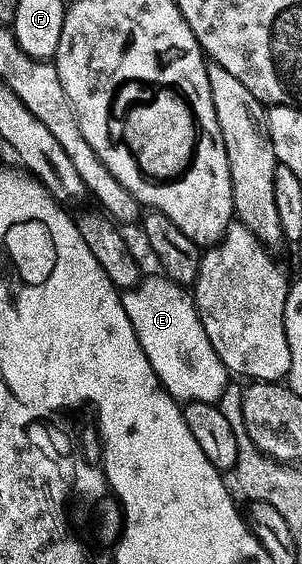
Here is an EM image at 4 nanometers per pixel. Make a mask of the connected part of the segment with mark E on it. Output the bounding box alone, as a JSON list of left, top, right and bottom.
[121,274,231,404]

